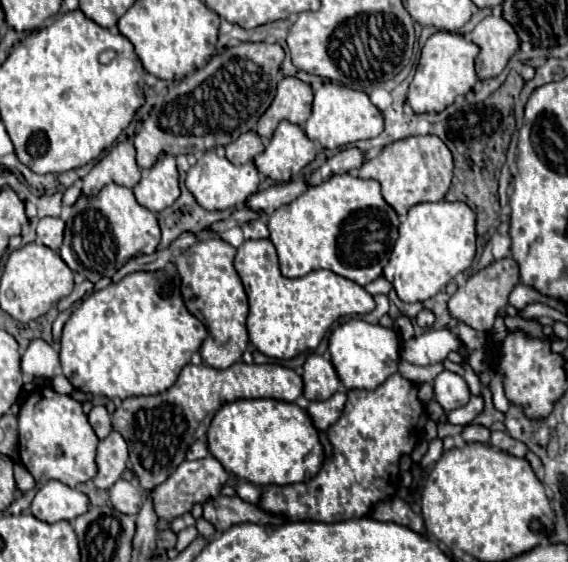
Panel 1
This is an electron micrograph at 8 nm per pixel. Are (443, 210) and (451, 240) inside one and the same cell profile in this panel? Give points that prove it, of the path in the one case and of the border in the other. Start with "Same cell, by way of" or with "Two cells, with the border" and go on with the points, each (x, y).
Same cell, by way of (444, 227)

